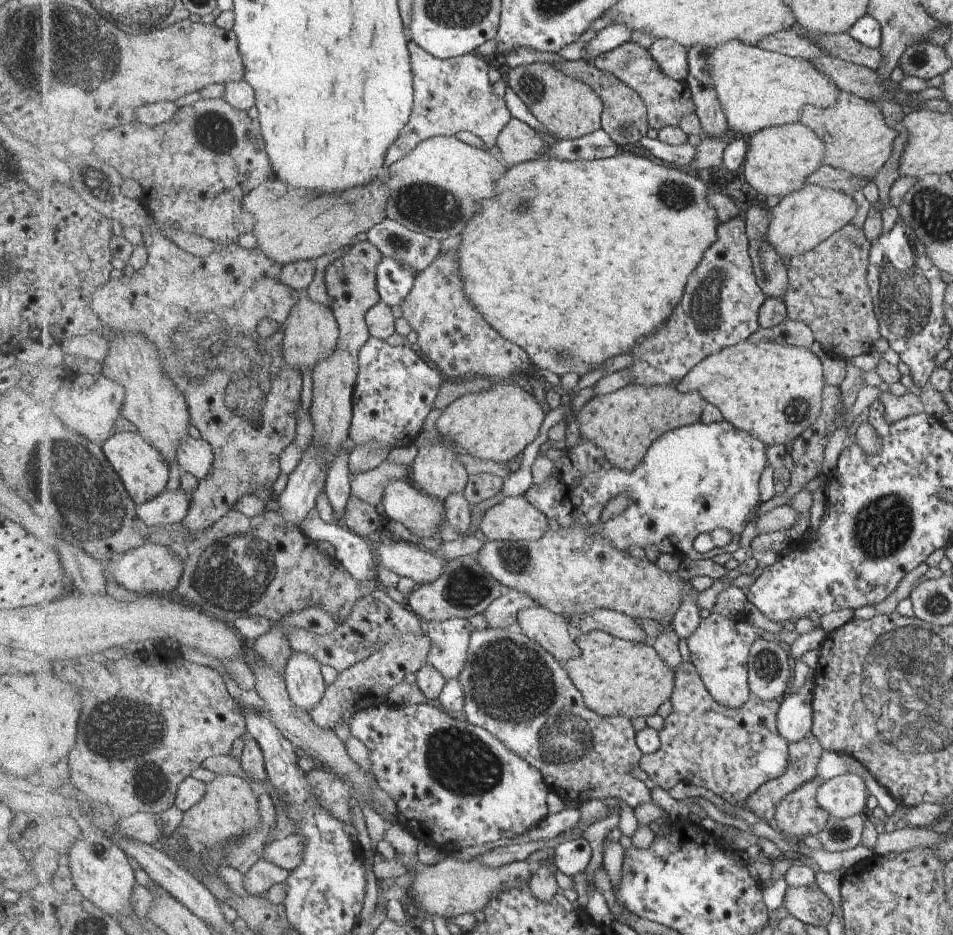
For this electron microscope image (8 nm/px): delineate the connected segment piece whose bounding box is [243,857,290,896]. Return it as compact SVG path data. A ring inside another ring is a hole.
M263 857L243 876L243 884L249 894L259 896L258 894L265 894L271 886L275 886L279 882L287 882L289 875L290 871Z

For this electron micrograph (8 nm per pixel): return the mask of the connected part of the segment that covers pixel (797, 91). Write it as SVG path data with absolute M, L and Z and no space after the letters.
M731 41L717 48L710 56L710 73L728 116L730 128L739 136L749 138L769 127L799 123L802 120L805 107L834 107L841 100L840 88L829 76L816 67L812 59L770 51L759 45L741 41Z

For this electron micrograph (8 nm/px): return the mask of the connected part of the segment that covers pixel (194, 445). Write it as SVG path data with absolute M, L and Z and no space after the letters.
M187 435L180 440L176 460L182 470L195 476L198 480L210 474L216 459L215 450L203 435L199 438Z

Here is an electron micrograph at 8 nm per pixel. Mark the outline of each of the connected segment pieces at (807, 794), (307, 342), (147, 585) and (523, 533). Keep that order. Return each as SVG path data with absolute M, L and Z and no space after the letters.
M815 777L777 805L774 825L779 831L801 841L807 835L818 836L830 817L818 801L818 792L825 781Z
M303 294L284 324L284 358L289 364L299 367L301 372L313 370L321 359L336 350L339 339L340 324L329 304L313 301Z
M146 544L128 550L121 556L114 557L107 563L103 578L107 578L105 585L123 586L137 594L154 593L155 591L175 591L184 573L184 560L175 560L175 554L167 546Z
M519 495L507 497L488 509L480 526L491 541L536 541L549 530L549 517Z

